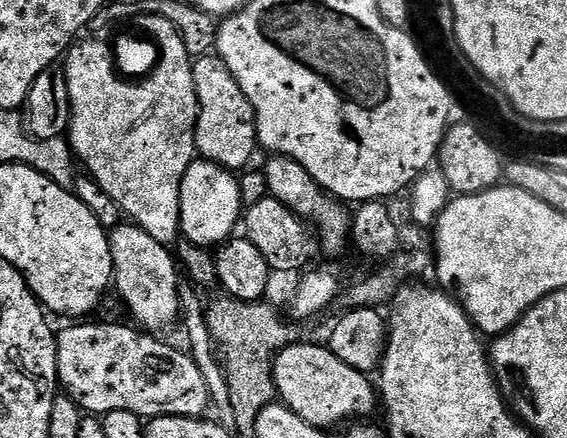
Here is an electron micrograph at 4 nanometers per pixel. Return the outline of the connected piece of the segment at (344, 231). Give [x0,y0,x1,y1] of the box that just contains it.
[261,154,351,256]

